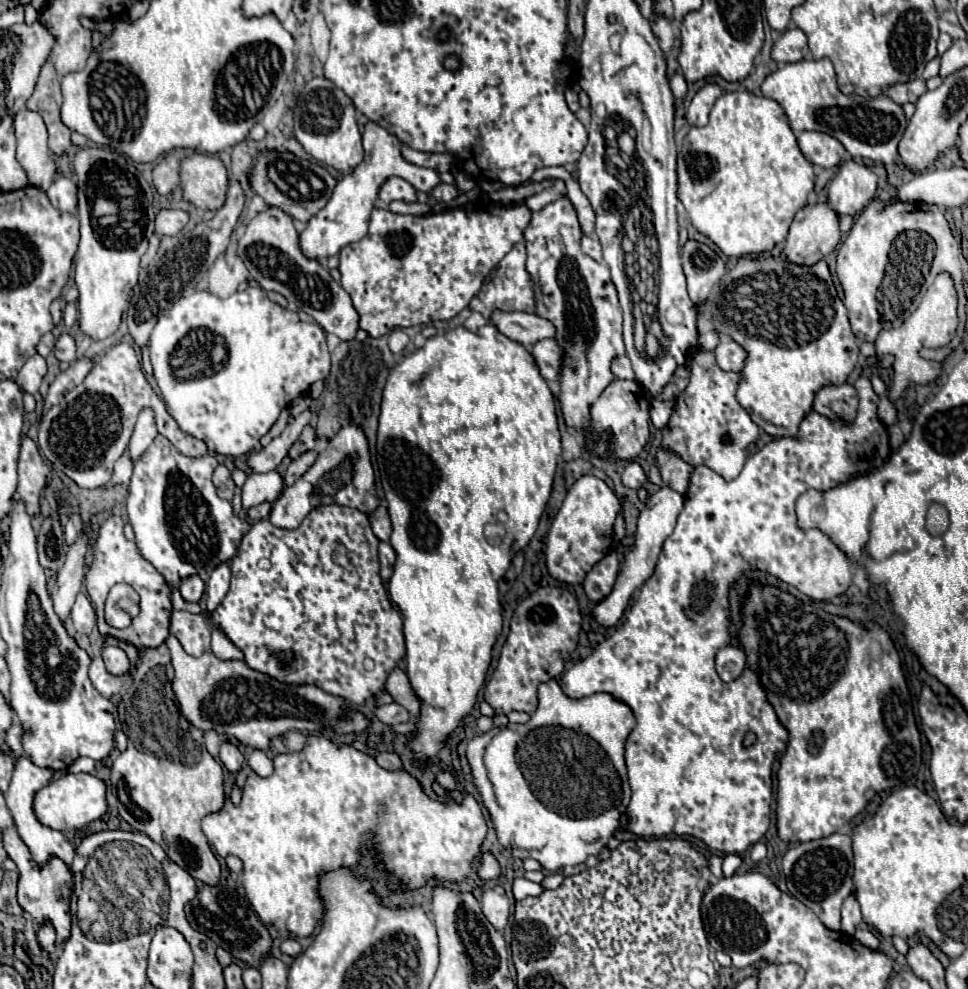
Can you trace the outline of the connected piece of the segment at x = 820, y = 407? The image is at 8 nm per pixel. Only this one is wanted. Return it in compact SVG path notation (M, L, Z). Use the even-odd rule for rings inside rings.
M841 384L841 386L825 386L817 392L815 412L831 418L831 420L841 420L843 424L853 424L853 418L857 416L857 394L851 384Z

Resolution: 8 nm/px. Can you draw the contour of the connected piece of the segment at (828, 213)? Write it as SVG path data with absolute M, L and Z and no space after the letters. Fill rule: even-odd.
M817 204L817 206L805 206L799 210L789 226L789 234L785 240L785 258L791 264L797 266L813 266L815 262L827 258L839 244L841 232L839 232L839 216L827 206L827 204Z

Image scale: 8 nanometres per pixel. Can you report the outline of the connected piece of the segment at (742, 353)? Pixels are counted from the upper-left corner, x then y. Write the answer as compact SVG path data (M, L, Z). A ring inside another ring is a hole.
M721 338L719 346L715 348L715 356L717 356L717 364L723 370L733 370L733 372L741 372L745 362L747 362L747 350L743 346L739 346L733 338Z

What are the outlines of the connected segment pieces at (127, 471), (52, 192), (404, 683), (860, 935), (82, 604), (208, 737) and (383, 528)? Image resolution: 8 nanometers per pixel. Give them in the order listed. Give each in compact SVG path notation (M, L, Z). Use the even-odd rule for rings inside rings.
M125 452L123 458L119 458L119 462L115 464L115 474L113 474L111 482L113 484L127 482L131 478L131 472L133 472L133 462L131 462L131 458L127 458L127 452Z
M65 176L57 178L47 190L51 204L63 212L77 216L77 184Z
M395 668L395 670L389 674L387 692L393 696L393 700L395 700L397 704L401 704L407 712L411 712L413 718L419 718L419 714L421 714L421 700L419 700L419 696L413 692L407 674L405 674L401 668Z
M857 930L853 936L855 936L863 946L867 946L867 948L871 948L871 950L877 950L877 948L879 948L879 940L873 936L871 930Z
M85 594L77 596L77 602L71 610L71 620L73 620L73 626L79 634L89 636L91 630L95 628L95 610L93 610L93 606Z
M211 730L211 732L205 732L205 748L209 750L209 754L217 760L219 758L219 748L221 748L221 740L219 736Z
M379 506L379 508L375 510L375 514L369 516L369 522L371 522L371 528L373 528L375 536L377 536L379 540L383 540L383 542L389 542L389 536L391 536L391 530L393 530L393 528L391 528L391 518L389 518L387 508Z

